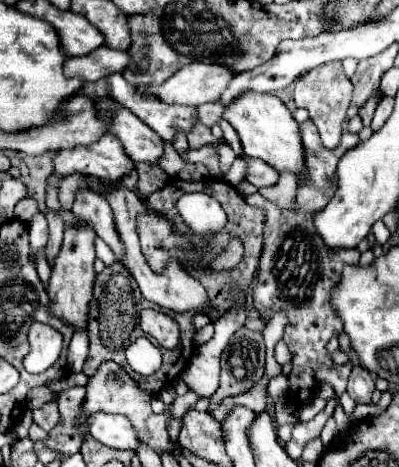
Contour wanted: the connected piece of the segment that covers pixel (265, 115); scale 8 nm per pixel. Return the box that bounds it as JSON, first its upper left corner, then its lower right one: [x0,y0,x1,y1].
[225,93,305,179]

